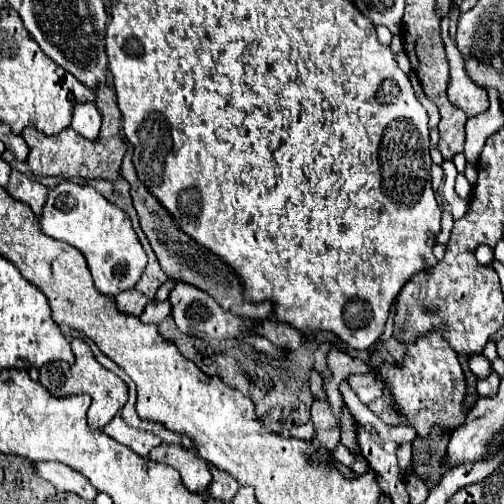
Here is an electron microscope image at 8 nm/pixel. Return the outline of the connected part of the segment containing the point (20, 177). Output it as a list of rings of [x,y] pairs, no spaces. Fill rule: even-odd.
[[[13,170],[9,176],[9,184],[7,184],[7,194],[23,204],[27,204],[35,216],[41,214],[43,204],[47,200],[47,188],[35,180],[29,180],[25,174],[21,174],[19,170]]]

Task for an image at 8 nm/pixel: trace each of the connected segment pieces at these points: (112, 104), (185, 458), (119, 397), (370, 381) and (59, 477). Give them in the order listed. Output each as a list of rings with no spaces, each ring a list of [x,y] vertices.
[[[97,84],[95,86],[97,96],[97,108],[103,116],[103,128],[97,136],[97,140],[87,140],[73,132],[71,128],[65,128],[63,132],[55,136],[45,136],[33,126],[27,126],[21,136],[25,138],[29,146],[27,164],[35,176],[61,176],[61,178],[101,178],[101,180],[119,180],[121,178],[121,160],[127,150],[127,142],[121,136],[121,112],[117,108],[115,90],[109,84]]]
[[[161,444],[161,446],[157,446],[157,448],[151,450],[149,460],[157,462],[157,464],[173,466],[181,474],[183,486],[189,492],[205,494],[207,488],[209,488],[209,484],[211,484],[209,464],[203,458],[199,458],[195,452],[185,450],[183,446]]]
[[[75,338],[71,342],[71,348],[73,348],[73,354],[75,354],[75,364],[69,366],[67,362],[47,362],[45,366],[39,368],[39,382],[55,398],[69,396],[69,394],[89,394],[91,405],[87,412],[88,424],[91,428],[103,428],[125,406],[125,402],[127,402],[127,384],[119,376],[115,376],[113,372],[105,370],[93,358],[91,348],[81,338]]]
[[[367,372],[365,376],[351,376],[349,384],[363,404],[369,404],[375,398],[383,396],[383,382],[375,376],[375,372]]]
[[[37,462],[35,470],[37,470],[37,476],[41,476],[47,482],[51,482],[57,490],[75,492],[83,500],[93,500],[97,496],[97,490],[91,486],[91,482],[83,474],[75,472],[73,468],[69,468],[65,464],[59,464],[59,462]]]

